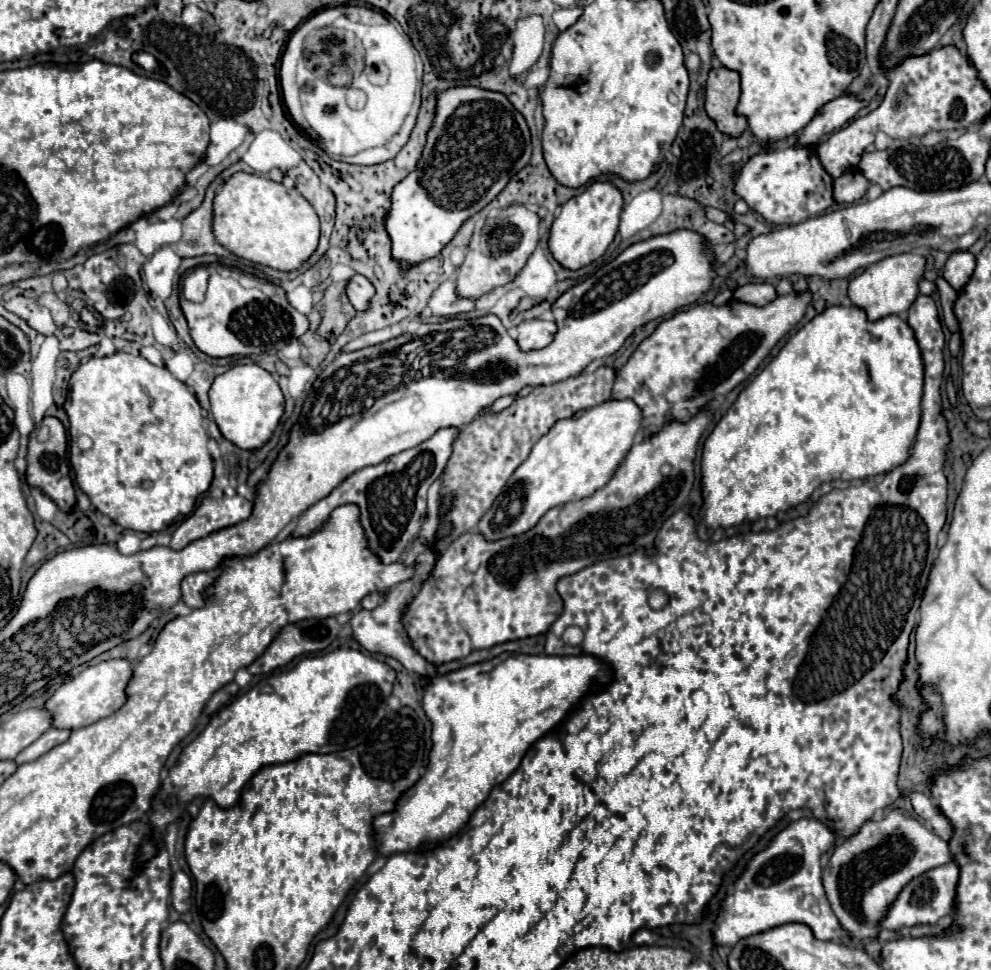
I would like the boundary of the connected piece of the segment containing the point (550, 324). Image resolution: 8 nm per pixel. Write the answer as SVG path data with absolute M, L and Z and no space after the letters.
M528 319L518 325L518 345L522 351L530 349L542 349L552 343L556 335L556 323L554 321L542 321L542 319Z

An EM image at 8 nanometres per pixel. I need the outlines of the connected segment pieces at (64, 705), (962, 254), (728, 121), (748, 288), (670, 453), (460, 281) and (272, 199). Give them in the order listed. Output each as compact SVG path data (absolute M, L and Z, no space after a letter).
M110 659L98 665L86 667L72 681L64 683L44 705L54 715L54 727L74 731L116 713L116 709L120 709L128 699L126 689L128 689L128 681L132 681L132 669L134 665L128 659Z
M958 251L958 253L952 253L950 259L946 261L944 265L944 271L942 271L942 277L956 289L960 291L966 283L968 283L968 277L972 275L972 269L974 269L974 255L970 251Z
M726 67L712 69L706 83L706 113L712 117L720 133L728 137L740 137L744 133L746 119L736 115L740 99L740 75Z
M752 283L752 285L742 285L734 291L734 297L752 305L766 305L778 297L774 285L770 283Z
M702 409L692 421L688 423L670 423L668 427L664 427L658 435L654 435L652 439L644 439L640 443L634 443L630 453L626 455L624 463L620 465L620 469L616 471L616 475L610 479L610 483L606 487L602 487L600 491L596 491L592 497L586 497L582 501L574 501L574 503L566 503L566 505L560 505L560 507L554 507L550 509L542 519L540 523L530 529L528 533L524 535L518 535L518 537L508 537L508 539L500 539L500 541L494 541L494 543L488 543L480 533L476 531L470 531L470 533L464 533L460 535L458 539L454 539L438 557L436 561L436 567L434 571L430 573L430 577L422 583L422 589L420 593L414 597L414 601L408 605L404 617L402 617L402 623L408 631L408 637L412 641L412 647L430 663L436 663L436 665L442 665L442 663L450 663L450 661L456 661L456 659L464 659L468 657L472 651L478 651L478 649L490 649L494 645L500 645L500 643L506 643L506 641L514 641L514 639L526 639L526 637L534 637L534 635L542 635L550 629L552 621L556 621L556 617L560 617L560 613L564 611L564 603L560 601L560 595L556 593L556 581L560 577L566 577L566 575L572 575L572 573L578 573L580 569L588 567L588 565L594 565L596 561L606 561L606 559L612 559L612 557L626 557L628 553L634 553L636 549L644 549L646 553L656 553L656 547L654 547L654 539L656 539L656 533L660 531L660 525L672 517L672 513L676 513L684 503L686 503L686 497L694 485L694 455L696 455L696 445L698 445L698 439L702 435L702 431L706 429L710 421L710 411L708 409Z
M510 205L502 209L496 217L486 219L486 223L474 231L470 239L470 249L464 263L458 269L456 293L464 299L480 299L496 287L502 287L516 279L516 273L526 265L528 257L538 245L538 225L540 219L536 213L528 211L524 205Z
M236 173L214 199L216 241L234 255L276 271L298 271L318 249L320 219L314 207L296 191L266 177Z

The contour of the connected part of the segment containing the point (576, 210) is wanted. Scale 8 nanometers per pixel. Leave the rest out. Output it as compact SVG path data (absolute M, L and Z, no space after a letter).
M602 181L592 183L584 193L564 203L560 215L554 219L550 239L548 239L548 249L552 257L570 271L578 271L590 265L592 261L600 259L610 247L610 243L614 241L614 235L618 231L620 213L622 213L620 191L610 183L602 183Z

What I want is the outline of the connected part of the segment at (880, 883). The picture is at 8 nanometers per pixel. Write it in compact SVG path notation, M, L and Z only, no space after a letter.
M892 809L882 821L866 821L856 835L838 845L824 867L822 881L828 901L840 919L840 925L862 945L876 939L878 921L902 887L920 873L952 861L948 843L926 825L906 815L904 809Z

